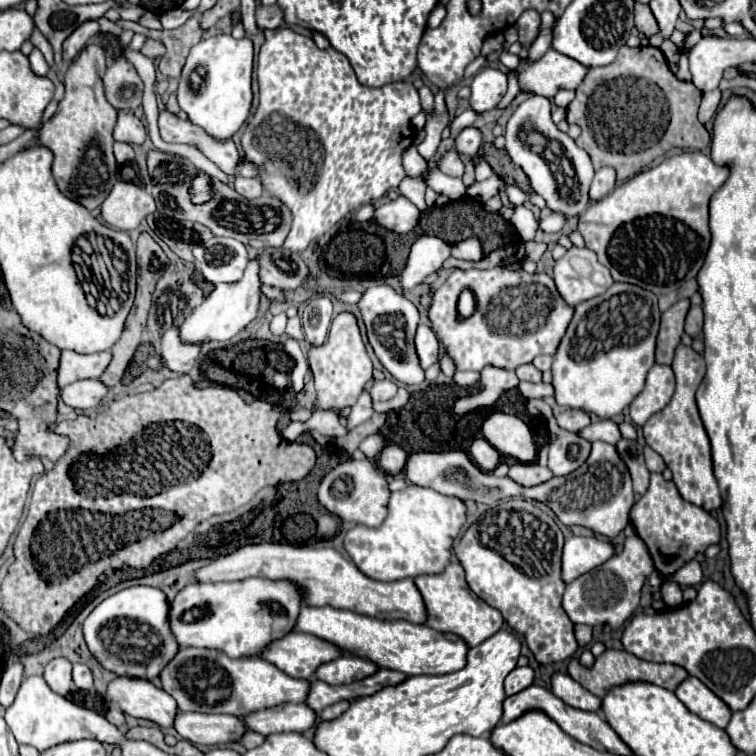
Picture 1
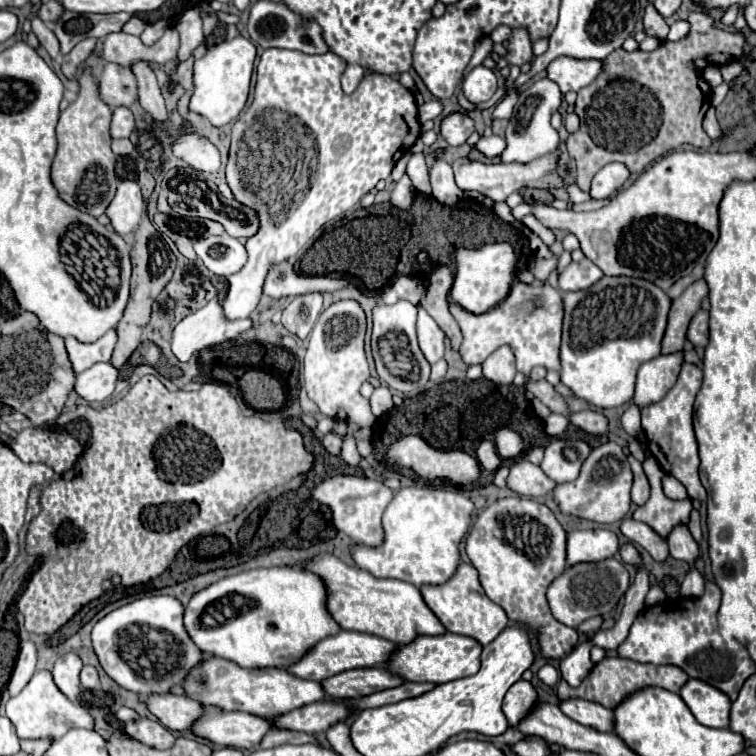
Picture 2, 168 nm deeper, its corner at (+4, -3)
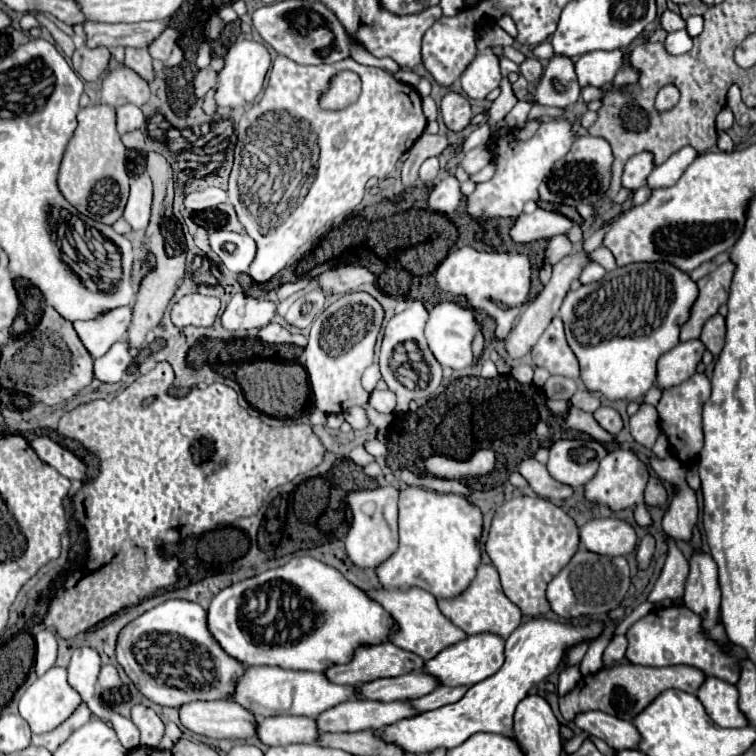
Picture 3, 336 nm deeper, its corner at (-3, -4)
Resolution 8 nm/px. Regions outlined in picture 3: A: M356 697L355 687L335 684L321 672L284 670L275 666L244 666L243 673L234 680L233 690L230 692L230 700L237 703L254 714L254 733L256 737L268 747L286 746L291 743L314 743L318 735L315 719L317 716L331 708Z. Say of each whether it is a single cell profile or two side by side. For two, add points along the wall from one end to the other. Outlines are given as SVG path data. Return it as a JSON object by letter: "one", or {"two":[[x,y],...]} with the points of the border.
{"A":{"two":[[257,718],[259,716],[287,714],[303,715],[314,719]]}}

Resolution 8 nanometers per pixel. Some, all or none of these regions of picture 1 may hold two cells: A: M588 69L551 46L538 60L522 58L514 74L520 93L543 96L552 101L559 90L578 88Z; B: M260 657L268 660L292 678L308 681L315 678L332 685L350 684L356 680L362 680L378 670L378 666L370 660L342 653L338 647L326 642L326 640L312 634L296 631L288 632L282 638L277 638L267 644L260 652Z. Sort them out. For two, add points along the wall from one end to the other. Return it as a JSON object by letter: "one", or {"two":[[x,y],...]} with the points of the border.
{"A":"one","B":{"two":[[342,654],[322,663],[313,673],[314,677]]}}

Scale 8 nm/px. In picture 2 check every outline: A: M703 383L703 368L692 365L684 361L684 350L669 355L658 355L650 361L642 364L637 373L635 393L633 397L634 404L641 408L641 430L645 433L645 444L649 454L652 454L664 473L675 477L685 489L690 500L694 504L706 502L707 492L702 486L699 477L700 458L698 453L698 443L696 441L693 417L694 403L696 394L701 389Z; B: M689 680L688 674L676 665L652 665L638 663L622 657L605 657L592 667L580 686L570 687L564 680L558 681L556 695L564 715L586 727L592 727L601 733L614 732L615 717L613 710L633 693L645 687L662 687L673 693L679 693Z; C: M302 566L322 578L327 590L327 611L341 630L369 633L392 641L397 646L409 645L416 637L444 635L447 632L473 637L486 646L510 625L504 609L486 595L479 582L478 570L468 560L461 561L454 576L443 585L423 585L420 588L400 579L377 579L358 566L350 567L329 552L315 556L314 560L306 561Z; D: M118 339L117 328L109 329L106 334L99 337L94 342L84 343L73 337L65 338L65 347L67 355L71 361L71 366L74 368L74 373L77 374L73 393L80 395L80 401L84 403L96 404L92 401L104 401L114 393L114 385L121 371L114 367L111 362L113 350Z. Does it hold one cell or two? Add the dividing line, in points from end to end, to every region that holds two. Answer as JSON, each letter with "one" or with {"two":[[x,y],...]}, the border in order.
{"A":{"two":[[684,361],[681,364],[675,382],[665,395],[655,402],[645,404],[641,408]]},"B":{"two":[[559,702],[577,697],[597,702],[612,710]]},"C":{"two":[[419,588],[419,593],[425,604],[447,631]]},"D":{"two":[[110,361],[96,362],[92,366],[76,373]]}}

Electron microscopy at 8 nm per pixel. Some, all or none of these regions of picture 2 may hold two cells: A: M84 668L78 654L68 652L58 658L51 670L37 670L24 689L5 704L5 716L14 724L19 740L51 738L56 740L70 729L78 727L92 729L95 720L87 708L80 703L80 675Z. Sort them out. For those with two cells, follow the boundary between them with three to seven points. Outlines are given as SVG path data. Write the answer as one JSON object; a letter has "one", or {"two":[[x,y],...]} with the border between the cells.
{"A":{"two":[[51,670],[53,682],[71,700],[79,703]]}}

